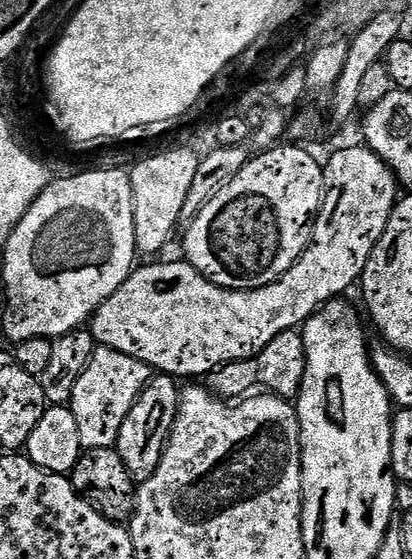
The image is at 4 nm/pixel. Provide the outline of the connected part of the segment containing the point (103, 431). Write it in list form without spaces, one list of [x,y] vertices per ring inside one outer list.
[[[96,349],[89,368],[81,372],[77,388],[73,388],[70,405],[77,420],[77,432],[81,432],[84,451],[111,450],[118,443],[122,425],[138,401],[139,394],[146,389],[152,378],[151,367],[143,362],[116,350]]]

